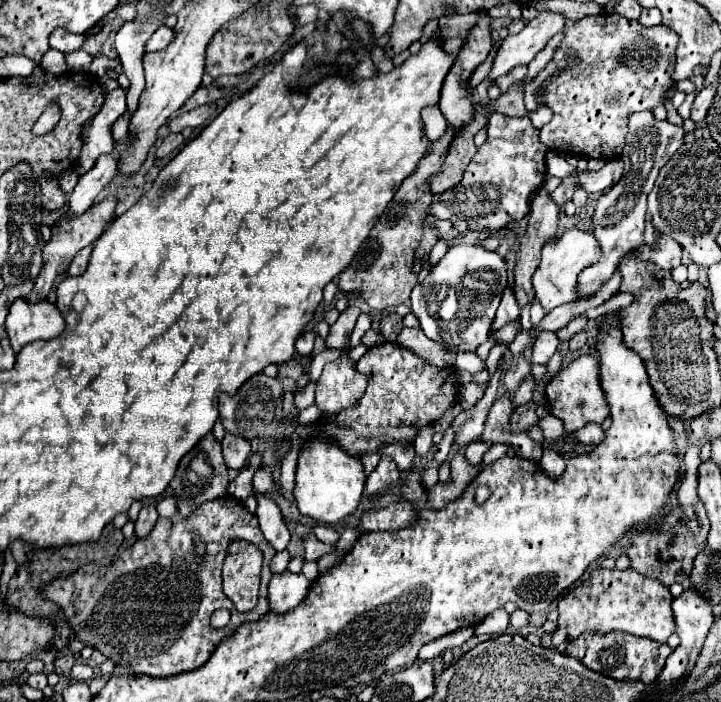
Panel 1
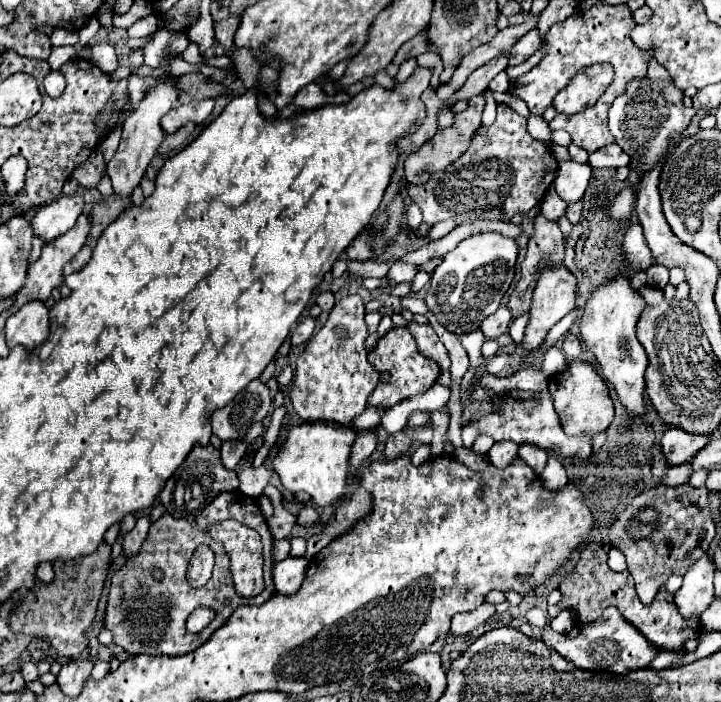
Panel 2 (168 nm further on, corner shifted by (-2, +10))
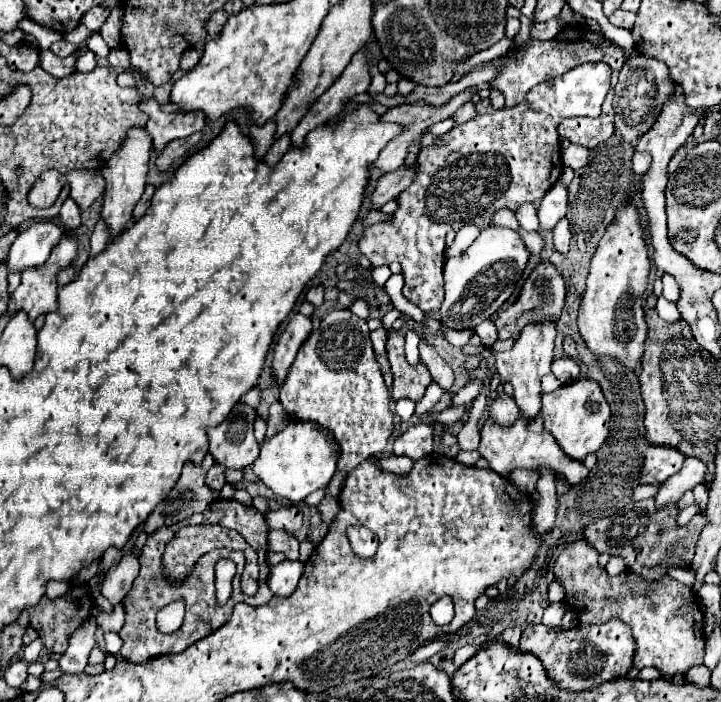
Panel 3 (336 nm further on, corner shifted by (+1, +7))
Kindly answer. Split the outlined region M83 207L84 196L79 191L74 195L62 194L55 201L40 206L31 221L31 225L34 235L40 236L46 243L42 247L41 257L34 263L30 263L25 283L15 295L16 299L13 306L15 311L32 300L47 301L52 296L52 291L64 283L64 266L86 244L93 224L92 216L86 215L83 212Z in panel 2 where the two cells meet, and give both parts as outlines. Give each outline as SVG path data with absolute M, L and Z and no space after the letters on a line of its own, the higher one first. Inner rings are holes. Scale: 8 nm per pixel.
M79 191L74 195L62 194L55 201L40 206L31 221L34 235L40 236L44 242L55 240L75 225L83 207L84 196Z
M82 212L78 217L78 221L69 231L66 231L62 236L46 242L45 245L43 245L41 257L34 263L30 263L25 283L15 295L16 299L13 306L15 311L32 300L47 301L47 299L52 296L52 291L64 283L64 266L69 260L73 259L73 257L77 255L77 252L81 250L81 247L86 244L92 224L92 216Z

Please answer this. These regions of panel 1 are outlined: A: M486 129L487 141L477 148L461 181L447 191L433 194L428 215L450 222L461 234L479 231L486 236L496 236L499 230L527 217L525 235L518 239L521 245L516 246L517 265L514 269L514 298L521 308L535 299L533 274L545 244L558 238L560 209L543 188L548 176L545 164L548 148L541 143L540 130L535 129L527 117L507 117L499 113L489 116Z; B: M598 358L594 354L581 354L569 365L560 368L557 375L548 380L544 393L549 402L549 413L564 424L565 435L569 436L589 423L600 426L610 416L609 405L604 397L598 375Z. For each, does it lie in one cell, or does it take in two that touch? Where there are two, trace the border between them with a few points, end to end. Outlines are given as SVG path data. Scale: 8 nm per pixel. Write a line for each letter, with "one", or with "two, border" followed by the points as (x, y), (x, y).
A: two, border (542, 188), (530, 201), (528, 217)
B: one

